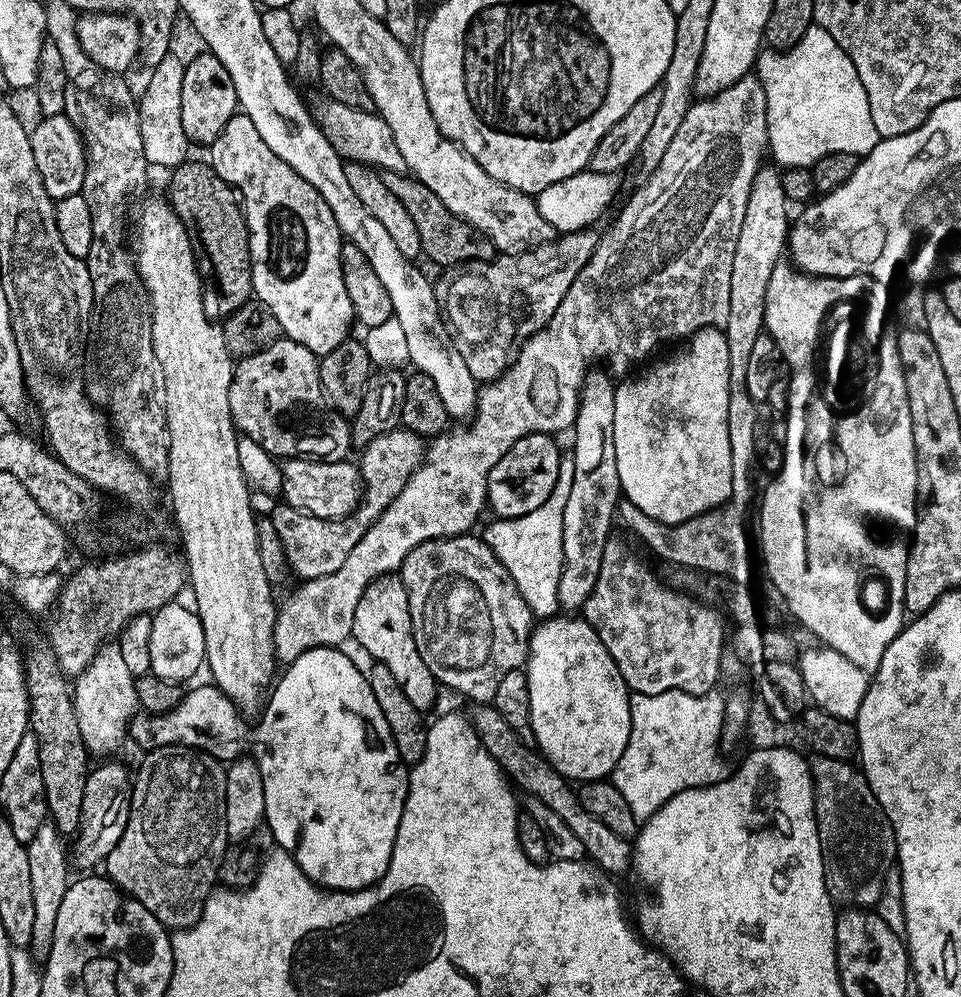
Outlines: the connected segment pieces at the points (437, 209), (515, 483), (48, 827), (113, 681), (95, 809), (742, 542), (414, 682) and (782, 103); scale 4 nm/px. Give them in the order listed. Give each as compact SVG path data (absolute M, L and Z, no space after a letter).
M388 174L384 176L386 187L406 206L410 218L414 218L414 227L418 229L418 238L422 238L422 253L429 256L436 264L448 264L447 266L459 266L465 262L474 260L490 260L494 256L494 245L487 236L469 226L465 220L460 220L430 190L421 180L417 180L411 174Z
M535 432L526 438L518 438L510 450L490 470L488 475L488 503L489 509L496 511L497 517L513 520L522 514L530 514L530 510L538 510L546 498L554 490L560 473L562 453L555 444L553 437L547 432Z
M45 822L38 828L38 832L30 843L26 845L27 858L29 859L31 898L33 899L34 921L31 930L31 942L28 953L33 961L43 964L48 960L50 948L53 946L54 927L58 920L59 907L65 898L66 890L70 883L68 876L68 854L63 839L50 822Z
M109 642L96 651L86 670L75 677L74 703L78 714L78 730L82 730L89 753L116 748L130 732L130 723L137 715L136 677L124 665L119 643Z
M100 764L89 771L86 778L86 794L82 794L82 816L80 829L70 844L70 860L80 870L92 870L95 864L103 865L110 850L118 846L122 830L126 830L128 808L132 805L132 786L134 780L120 764Z
M621 499L617 506L619 521L636 534L656 555L664 561L696 568L707 575L725 578L731 583L749 583L752 574L750 560L749 533L746 532L744 521L730 506L712 508L710 511L695 515L686 523L658 523L648 514L634 506L628 500Z
M389 574L379 576L366 590L362 590L362 598L358 598L358 610L354 610L354 626L352 627L351 639L357 640L366 651L372 655L371 659L377 664L387 666L390 674L398 681L398 686L402 686L402 694L410 698L410 703L422 714L427 713L427 708L436 700L438 685L434 674L430 674L430 666L422 662L422 654L418 654L416 643L414 642L414 630L412 629L412 619L410 618L410 602L406 594L406 586L399 575Z
M813 26L802 34L802 38L793 48L787 49L788 76L763 77L766 94L766 118L768 119L768 152L781 169L811 169L818 158L826 154L854 154L861 158L881 140L874 122L870 118L870 104L852 69L850 58L830 38L825 28Z

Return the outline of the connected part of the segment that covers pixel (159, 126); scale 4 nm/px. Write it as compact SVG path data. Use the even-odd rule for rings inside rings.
M169 54L162 59L162 62L151 69L148 85L144 93L139 93L138 103L140 106L140 129L142 130L142 150L146 154L149 165L153 169L165 168L171 170L183 164L189 159L190 141L186 138L186 130L182 130L182 78L184 77L185 61L179 60L176 54Z

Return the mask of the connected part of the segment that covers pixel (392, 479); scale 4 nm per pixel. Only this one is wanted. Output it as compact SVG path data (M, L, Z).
M397 428L378 438L374 438L370 444L361 449L358 467L362 491L360 504L354 512L345 516L342 520L327 520L311 516L309 512L299 512L297 508L279 506L271 509L272 524L278 529L278 538L282 538L282 550L286 552L289 569L300 575L301 581L322 578L326 574L334 574L346 562L350 550L358 546L358 538L362 538L366 528L373 523L377 516L388 508L390 502L405 488L406 482L418 465L423 463L419 456L406 456L406 452L398 452L398 448L404 450L416 450L422 440L412 431L405 428Z

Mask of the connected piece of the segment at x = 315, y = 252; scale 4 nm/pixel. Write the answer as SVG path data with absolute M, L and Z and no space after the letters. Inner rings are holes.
M237 114L226 122L226 130L218 134L211 144L210 163L214 171L227 184L236 189L242 201L244 221L248 224L248 241L252 259L252 291L259 303L266 305L278 318L280 331L287 339L306 346L319 358L334 350L343 340L349 339L351 328L354 328L354 317L350 306L350 294L346 294L346 282L342 282L342 262L340 246L342 237L330 206L306 178L294 174L262 137L254 130L254 122L242 114Z

